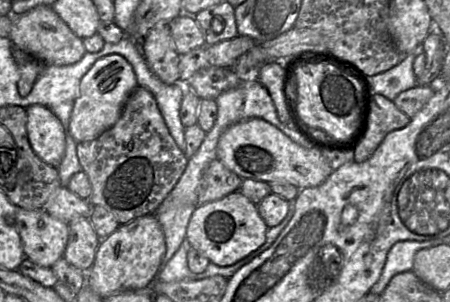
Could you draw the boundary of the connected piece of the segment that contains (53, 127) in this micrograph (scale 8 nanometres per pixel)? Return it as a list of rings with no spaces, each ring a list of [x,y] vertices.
[[[40,104],[26,108],[27,136],[35,154],[57,168],[66,149],[64,128],[52,110]]]

